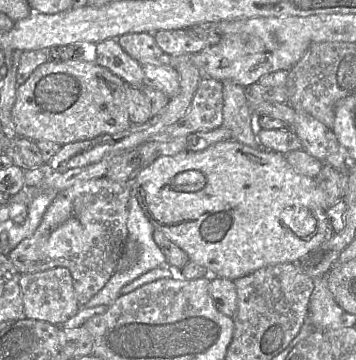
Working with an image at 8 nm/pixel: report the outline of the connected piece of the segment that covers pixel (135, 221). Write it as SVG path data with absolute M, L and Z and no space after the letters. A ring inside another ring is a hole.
M134 196L131 197L129 202L127 228L129 232L128 240L115 273L104 285L104 287L81 308L90 309L101 305L110 306L121 295L125 295L121 292L121 289L124 286L130 284L135 279L151 271L152 269L169 266L163 251L159 248L154 240L153 233L155 229Z

